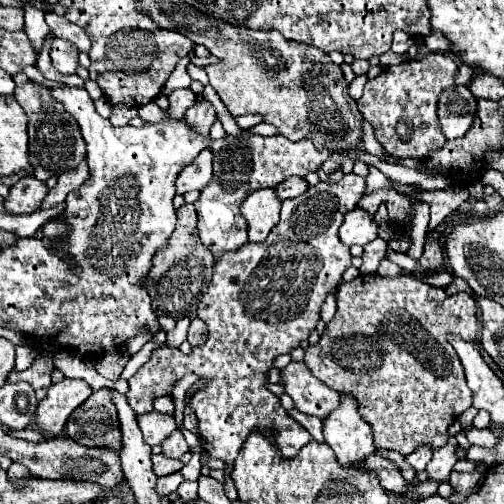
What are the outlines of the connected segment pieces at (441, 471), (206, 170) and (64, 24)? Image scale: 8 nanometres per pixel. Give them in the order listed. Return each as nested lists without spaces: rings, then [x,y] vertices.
[[[449,436],[447,447],[441,447],[441,449],[433,451],[433,459],[427,465],[429,479],[433,479],[433,481],[447,479],[457,461],[459,461],[459,457],[457,457],[457,441],[455,437]]]
[[[205,149],[201,151],[179,175],[177,175],[177,181],[175,181],[175,191],[179,195],[185,195],[187,191],[193,191],[193,189],[203,189],[209,179],[213,177],[213,169],[211,169],[211,149]]]
[[[45,13],[45,21],[47,21],[47,25],[51,27],[51,33],[55,35],[55,37],[61,37],[61,39],[65,39],[65,41],[71,41],[79,51],[89,51],[91,49],[91,41],[89,41],[89,37],[87,37],[87,33],[81,29],[81,27],[77,27],[77,25],[73,25],[71,21],[67,21],[65,17],[61,17],[61,15],[55,15],[55,13]]]

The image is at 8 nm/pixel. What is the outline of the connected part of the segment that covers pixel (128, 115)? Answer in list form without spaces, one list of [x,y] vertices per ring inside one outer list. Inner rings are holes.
[[[113,105],[113,115],[111,115],[111,124],[115,127],[123,127],[128,122],[137,117],[137,109],[135,107],[127,107],[127,105]]]

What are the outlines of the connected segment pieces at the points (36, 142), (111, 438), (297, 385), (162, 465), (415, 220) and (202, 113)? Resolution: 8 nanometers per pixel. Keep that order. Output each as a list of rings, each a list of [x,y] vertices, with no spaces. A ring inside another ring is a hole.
[[[33,81],[15,89],[15,99],[23,107],[29,123],[29,161],[33,161],[33,177],[47,181],[49,177],[59,177],[61,173],[75,169],[85,159],[85,141],[81,137],[77,121],[57,103],[47,87]]]
[[[107,387],[95,391],[85,403],[81,403],[69,417],[65,433],[81,445],[103,445],[109,449],[121,449],[121,431],[117,411],[111,403],[111,391]]]
[[[291,361],[285,369],[281,369],[279,383],[295,401],[295,409],[305,415],[325,419],[339,405],[339,393],[315,379],[301,361]]]
[[[163,453],[161,455],[151,455],[153,459],[153,471],[157,473],[157,477],[163,477],[163,475],[169,475],[169,473],[175,473],[175,471],[181,471],[183,463],[177,461],[177,459],[167,459]]]
[[[413,205],[411,211],[411,249],[407,251],[409,257],[419,259],[423,253],[423,245],[425,245],[425,233],[427,233],[427,225],[429,225],[429,205]]]
[[[205,99],[201,101],[195,101],[187,111],[185,111],[185,119],[187,123],[197,129],[201,135],[207,135],[209,133],[209,127],[215,123],[217,119],[217,113],[213,109],[213,105]]]

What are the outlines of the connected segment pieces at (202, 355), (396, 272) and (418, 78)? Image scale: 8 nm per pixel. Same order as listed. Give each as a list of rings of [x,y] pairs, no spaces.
[[[349,173],[337,183],[319,183],[315,187],[309,187],[307,193],[299,195],[297,199],[285,201],[281,211],[281,221],[271,229],[269,237],[263,243],[245,243],[241,249],[233,253],[223,253],[221,257],[215,259],[209,291],[207,295],[203,295],[197,309],[199,317],[209,327],[207,341],[195,347],[189,355],[183,355],[175,347],[163,346],[155,349],[149,363],[145,363],[129,379],[127,399],[137,415],[153,411],[153,399],[165,393],[169,395],[171,389],[175,387],[177,377],[183,377],[187,373],[197,373],[201,375],[201,379],[209,381],[205,389],[193,395],[191,405],[199,419],[199,433],[207,443],[205,449],[209,451],[211,457],[219,457],[221,461],[225,461],[225,475],[227,475],[225,493],[229,495],[229,499],[237,499],[237,493],[233,493],[231,489],[233,483],[229,479],[229,473],[233,471],[233,463],[241,451],[241,445],[245,443],[247,435],[253,429],[261,429],[263,433],[267,433],[269,427],[277,429],[271,437],[279,445],[281,455],[285,457],[295,457],[297,451],[311,441],[311,435],[287,415],[287,411],[279,403],[279,397],[265,387],[265,381],[269,369],[273,367],[273,359],[283,353],[291,353],[291,349],[299,347],[299,343],[307,339],[309,333],[315,329],[325,297],[333,289],[337,289],[343,271],[351,265],[349,247],[339,241],[337,231],[343,223],[343,215],[349,209],[357,207],[357,201],[361,199],[363,193],[365,193],[365,179],[355,173]]]
[[[385,259],[385,261],[381,261],[377,273],[383,275],[383,277],[399,277],[401,275],[401,267],[397,267],[395,263],[391,263],[389,259]]]
[[[431,53],[427,57],[423,57],[421,61],[405,61],[397,67],[389,67],[385,69],[379,77],[375,79],[369,79],[365,83],[365,89],[363,89],[363,97],[359,99],[359,111],[361,115],[373,125],[375,129],[375,137],[377,141],[397,159],[409,159],[409,157],[415,157],[415,159],[427,159],[431,151],[437,151],[441,149],[447,139],[443,137],[440,123],[437,117],[437,99],[439,99],[439,93],[445,89],[445,87],[451,87],[453,85],[453,77],[457,73],[457,63],[451,55],[445,55],[445,53]]]

